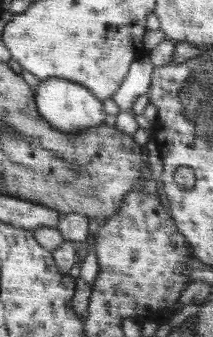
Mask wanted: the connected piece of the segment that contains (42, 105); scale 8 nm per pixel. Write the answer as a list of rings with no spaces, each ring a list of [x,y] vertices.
[[[51,77],[41,80],[39,88],[35,91],[36,107],[40,111],[40,115],[57,130],[62,133],[76,135],[83,132],[83,129],[96,127],[105,120],[105,110],[101,106],[101,101],[88,89],[87,86],[81,83],[71,82],[64,78]]]

